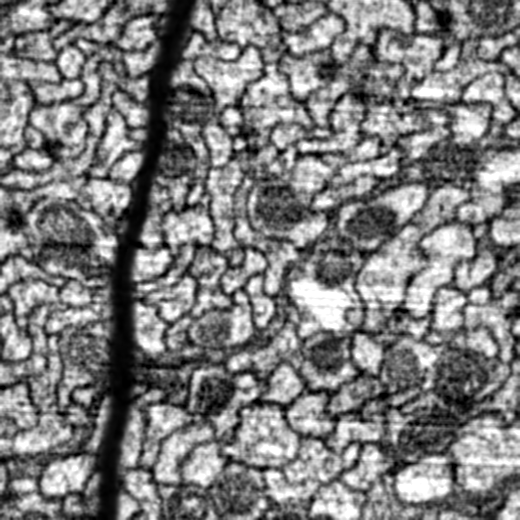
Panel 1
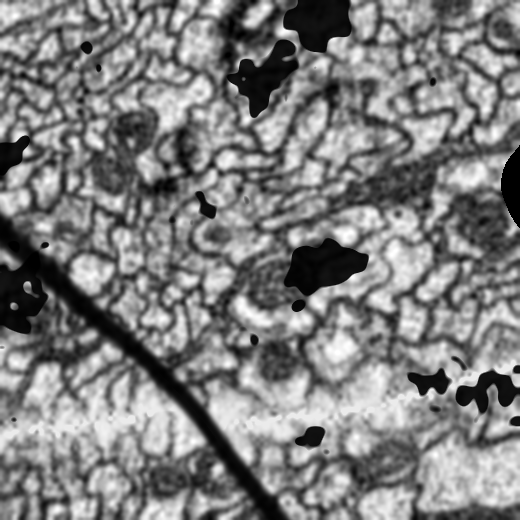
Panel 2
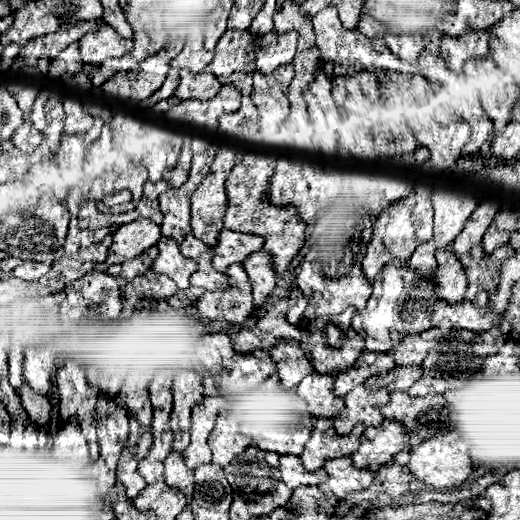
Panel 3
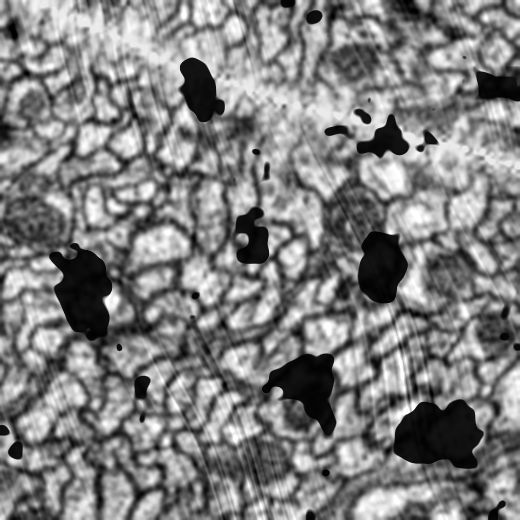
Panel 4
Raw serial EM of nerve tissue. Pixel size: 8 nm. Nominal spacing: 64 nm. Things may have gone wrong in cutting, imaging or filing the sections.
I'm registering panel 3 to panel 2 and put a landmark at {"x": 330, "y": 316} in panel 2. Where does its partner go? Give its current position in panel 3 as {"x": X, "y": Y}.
{"x": 377, "y": 289}

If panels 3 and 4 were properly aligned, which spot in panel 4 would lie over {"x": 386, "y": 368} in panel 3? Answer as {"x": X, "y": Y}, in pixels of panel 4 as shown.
{"x": 424, "y": 335}

